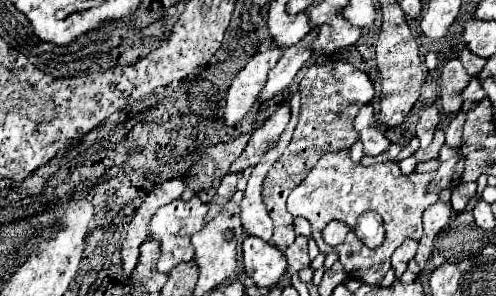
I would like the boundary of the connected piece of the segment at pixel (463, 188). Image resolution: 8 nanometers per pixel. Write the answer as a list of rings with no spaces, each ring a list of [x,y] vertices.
[[[466,181],[462,183],[454,193],[452,193],[452,209],[456,213],[460,213],[462,209],[466,209],[466,205],[476,197],[476,183],[474,181]]]

